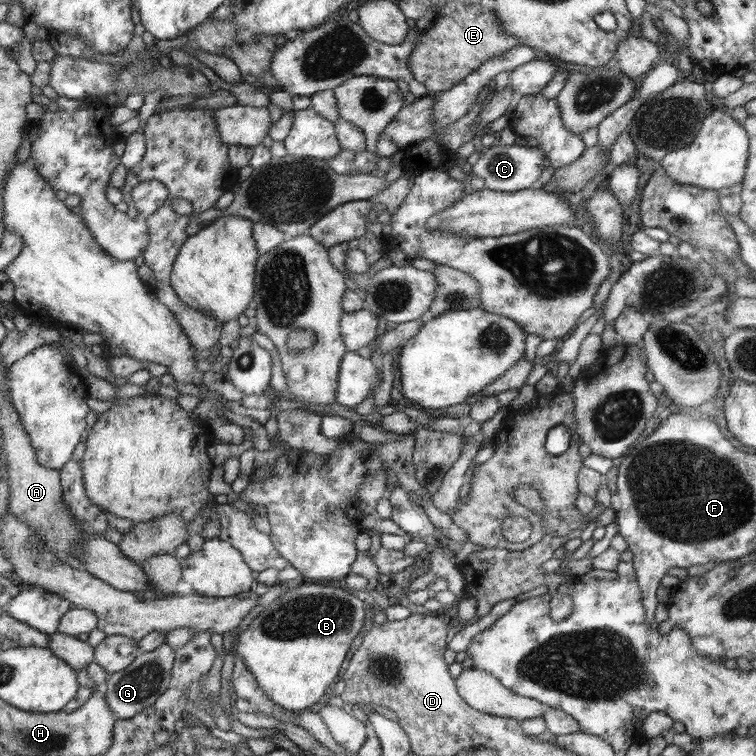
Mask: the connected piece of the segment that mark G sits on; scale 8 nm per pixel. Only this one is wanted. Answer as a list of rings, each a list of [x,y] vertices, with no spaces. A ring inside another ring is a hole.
[[[164,643],[150,651],[140,652],[137,658],[124,670],[108,675],[103,686],[104,698],[108,708],[117,718],[128,719],[152,706],[158,696],[162,696],[168,688],[174,688],[177,683],[172,678],[171,669],[175,658],[175,649]]]

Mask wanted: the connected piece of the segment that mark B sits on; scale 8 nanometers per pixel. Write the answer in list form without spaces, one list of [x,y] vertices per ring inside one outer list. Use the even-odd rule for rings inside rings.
[[[295,582],[287,593],[280,595],[250,622],[248,628],[239,634],[238,652],[248,671],[255,676],[258,686],[282,708],[302,711],[320,702],[326,690],[334,684],[344,656],[350,650],[352,640],[360,634],[362,622],[366,618],[364,602],[342,590],[342,587],[320,586],[318,582]]]

